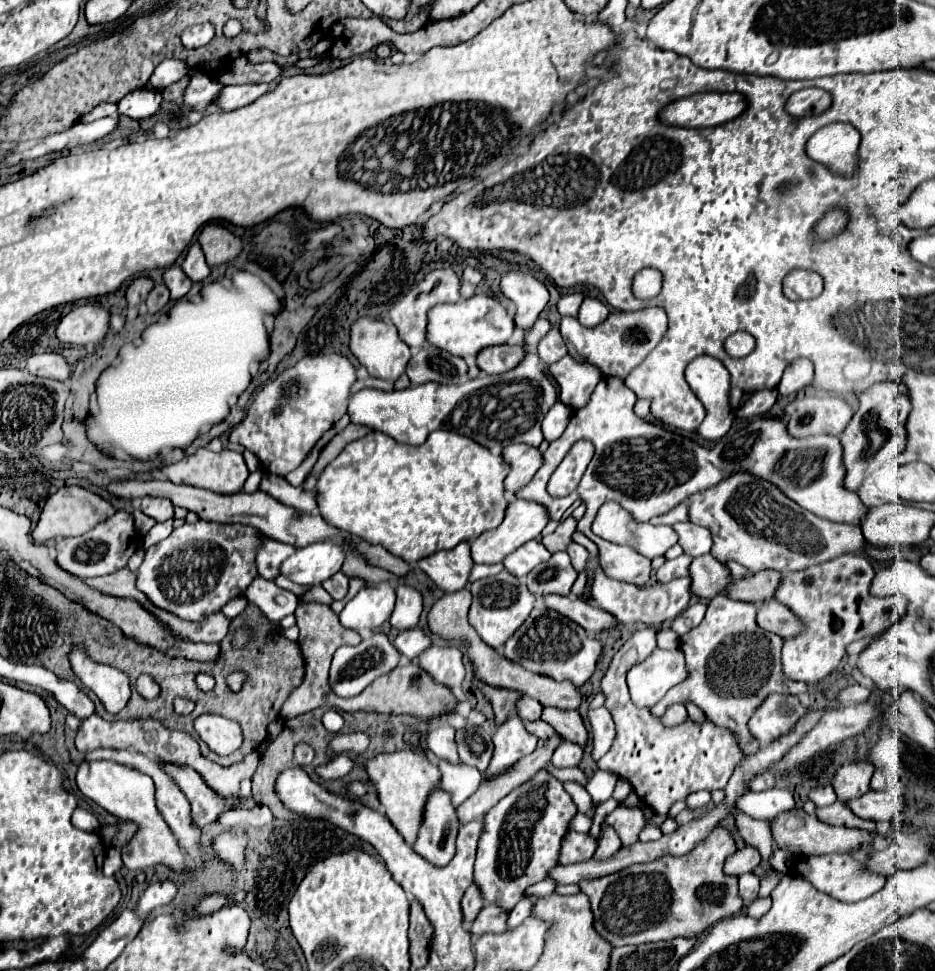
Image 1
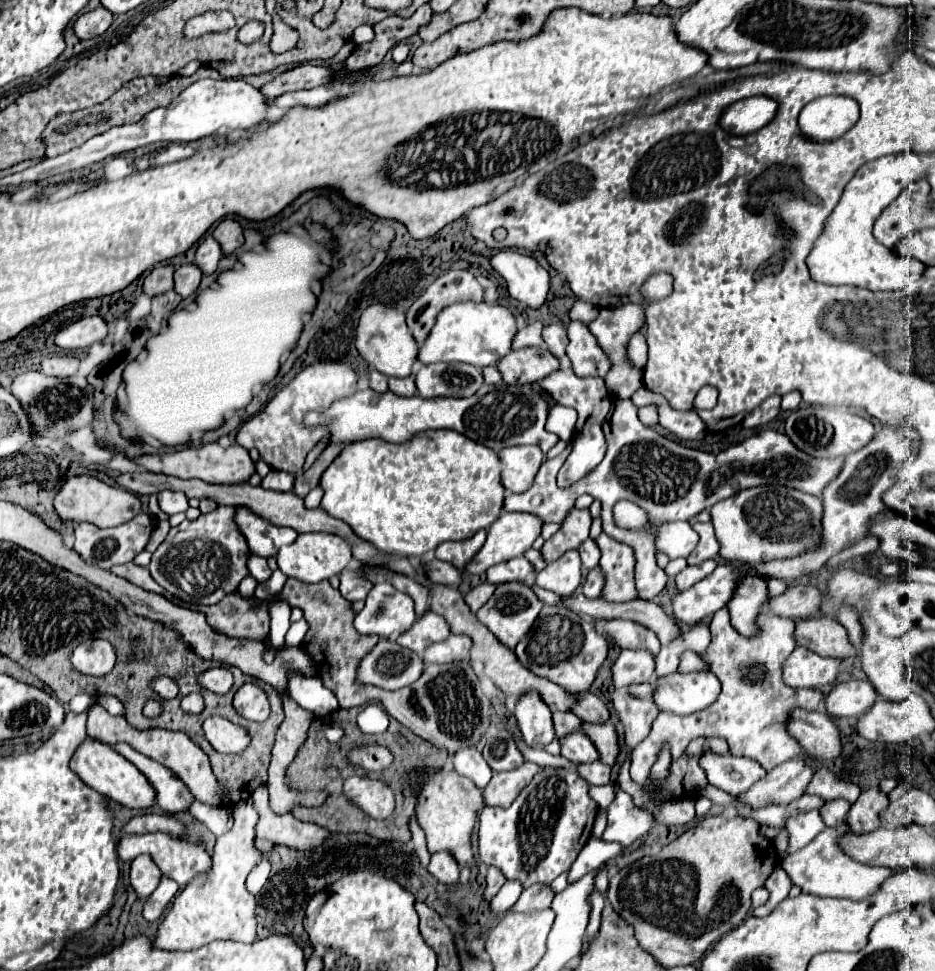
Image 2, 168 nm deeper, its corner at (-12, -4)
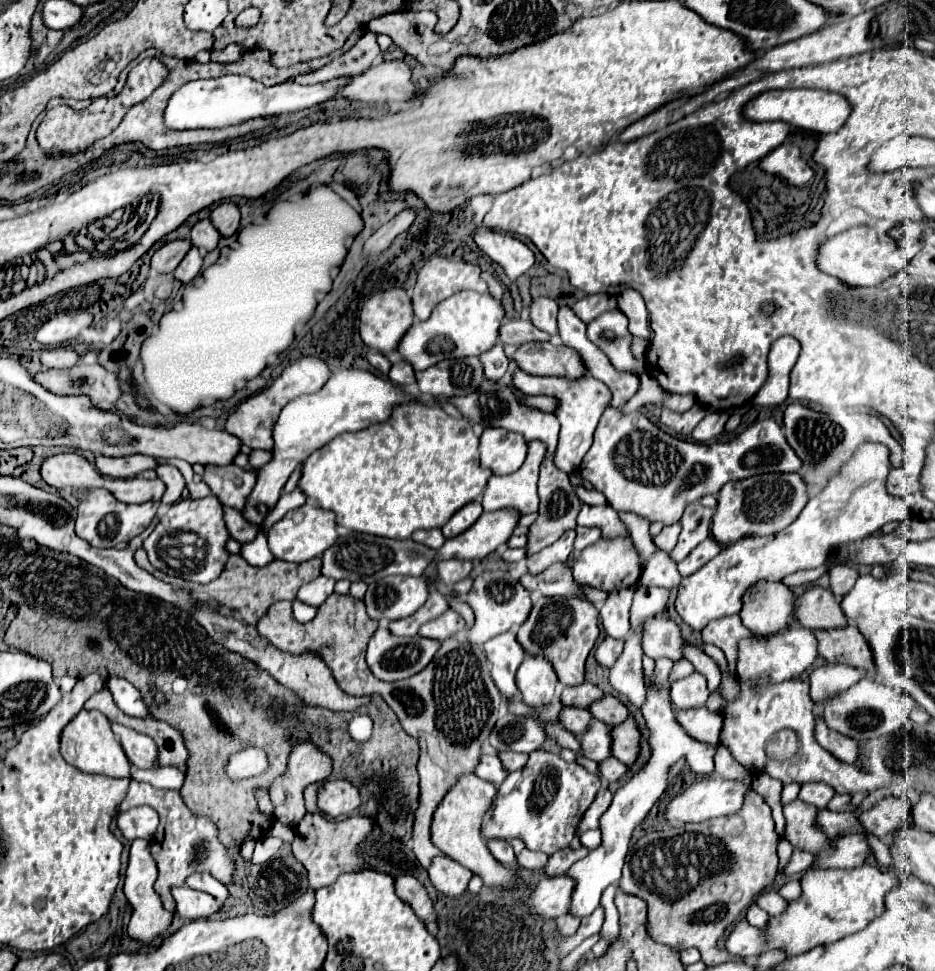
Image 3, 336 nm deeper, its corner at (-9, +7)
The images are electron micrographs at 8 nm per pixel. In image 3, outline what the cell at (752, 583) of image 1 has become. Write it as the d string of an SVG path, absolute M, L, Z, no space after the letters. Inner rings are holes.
M817 584L807 588L801 596L795 598L793 614L795 614L795 620L809 630L839 628L847 624L847 618L841 612L839 602L831 594L831 590L825 590Z

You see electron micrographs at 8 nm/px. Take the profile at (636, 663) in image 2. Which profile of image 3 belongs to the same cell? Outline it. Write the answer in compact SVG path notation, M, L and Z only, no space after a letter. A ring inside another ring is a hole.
M605 636L605 640L599 644L599 648L597 648L597 652L595 652L597 662L599 662L601 666L605 666L605 668L611 668L611 666L617 662L617 658L621 656L621 648L623 648L623 646L625 646L623 640Z

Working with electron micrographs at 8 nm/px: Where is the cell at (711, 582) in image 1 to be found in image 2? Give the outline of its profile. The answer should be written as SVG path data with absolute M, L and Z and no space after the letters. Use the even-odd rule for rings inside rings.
M752 577L742 579L740 587L736 587L732 603L728 603L732 627L744 637L758 635L760 627L756 625L756 619L768 605L768 599L770 595L764 579L752 579Z

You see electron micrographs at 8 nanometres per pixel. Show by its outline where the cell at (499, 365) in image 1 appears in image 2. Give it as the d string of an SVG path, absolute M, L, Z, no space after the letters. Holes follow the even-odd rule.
M526 347L510 351L496 367L508 385L532 385L558 371L560 361L546 347Z

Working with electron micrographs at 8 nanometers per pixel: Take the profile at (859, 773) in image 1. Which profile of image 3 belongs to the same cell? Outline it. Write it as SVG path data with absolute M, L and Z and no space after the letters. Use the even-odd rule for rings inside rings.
M887 796L883 800L879 800L873 808L861 812L857 818L861 820L861 826L869 834L873 834L877 838L885 838L905 824L907 812L909 812L909 806L905 804L905 800Z

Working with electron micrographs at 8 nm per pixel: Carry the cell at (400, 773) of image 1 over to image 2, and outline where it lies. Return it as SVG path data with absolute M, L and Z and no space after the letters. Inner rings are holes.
M436 771L432 773L422 789L418 791L418 805L416 815L418 823L426 833L428 851L448 851L458 865L474 867L474 853L472 853L472 831L476 827L476 817L484 809L482 791L466 777L458 775L456 771Z

